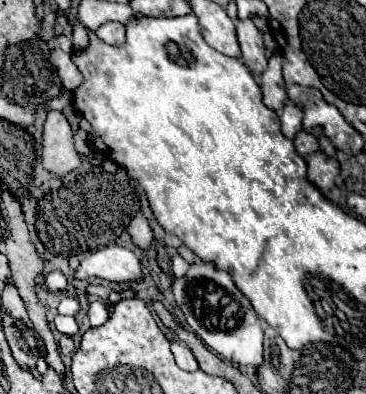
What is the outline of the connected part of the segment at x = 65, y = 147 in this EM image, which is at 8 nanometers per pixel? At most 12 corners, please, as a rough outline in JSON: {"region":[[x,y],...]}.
{"region":[[61,111],[43,127],[43,167],[65,175],[81,165]]}

